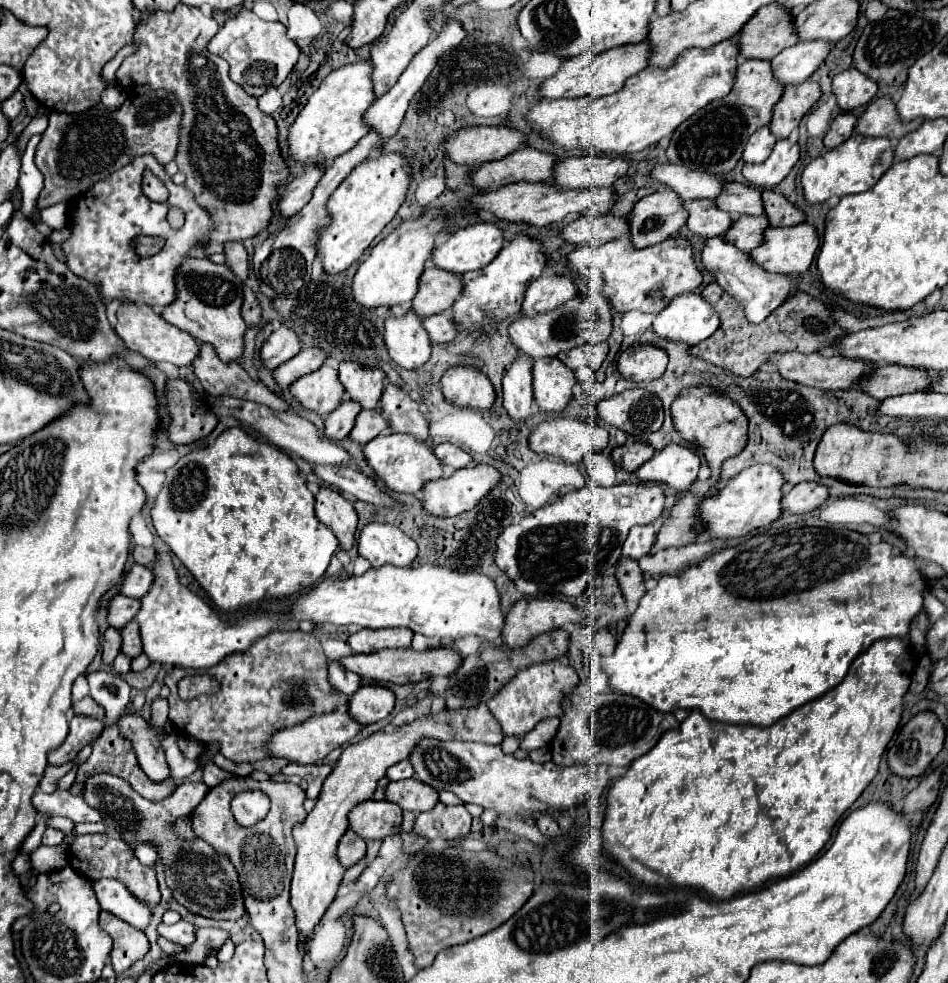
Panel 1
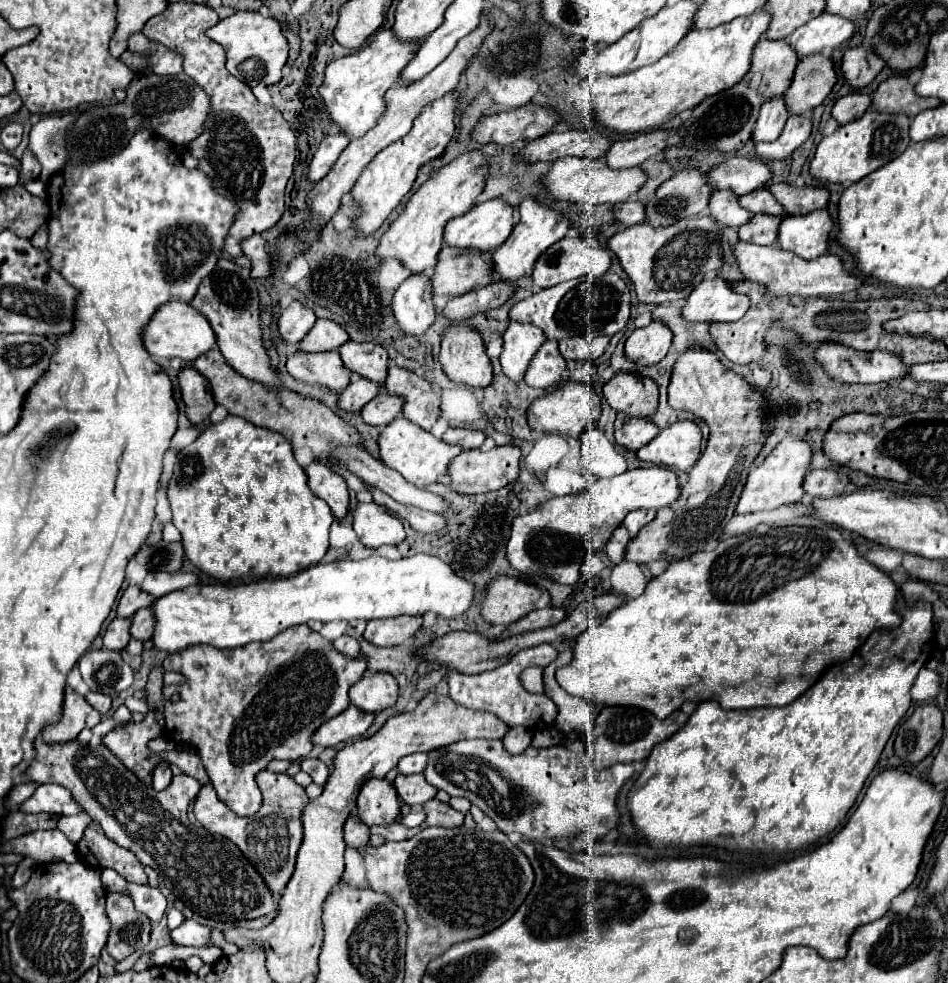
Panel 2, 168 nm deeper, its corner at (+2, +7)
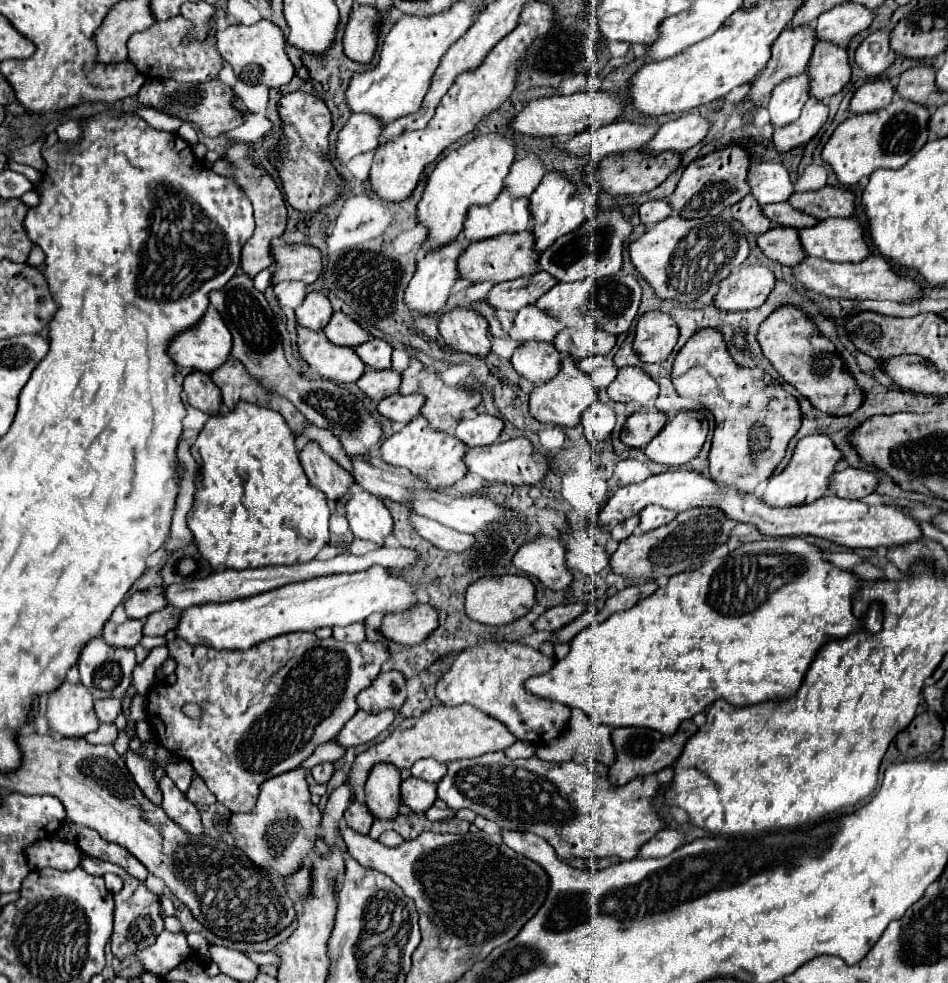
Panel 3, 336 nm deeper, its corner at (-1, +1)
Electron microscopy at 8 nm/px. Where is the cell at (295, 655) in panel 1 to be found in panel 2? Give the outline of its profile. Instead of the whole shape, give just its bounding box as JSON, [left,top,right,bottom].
[163,625,365,817]

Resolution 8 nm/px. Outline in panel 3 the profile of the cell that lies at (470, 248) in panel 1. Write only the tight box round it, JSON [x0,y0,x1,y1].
[462,191,530,243]

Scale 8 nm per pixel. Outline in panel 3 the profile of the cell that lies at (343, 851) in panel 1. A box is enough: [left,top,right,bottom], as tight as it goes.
[344,801,374,835]

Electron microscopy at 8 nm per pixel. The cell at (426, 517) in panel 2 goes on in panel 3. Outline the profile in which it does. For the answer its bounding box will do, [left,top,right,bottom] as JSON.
[410,513,474,551]

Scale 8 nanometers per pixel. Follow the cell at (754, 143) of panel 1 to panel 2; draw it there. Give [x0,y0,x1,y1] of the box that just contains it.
[753,95,789,143]

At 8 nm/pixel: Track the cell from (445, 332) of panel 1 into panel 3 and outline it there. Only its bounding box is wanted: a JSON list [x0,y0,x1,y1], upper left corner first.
[482,271,558,311]

